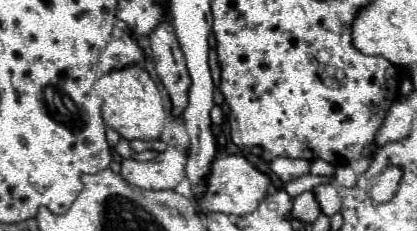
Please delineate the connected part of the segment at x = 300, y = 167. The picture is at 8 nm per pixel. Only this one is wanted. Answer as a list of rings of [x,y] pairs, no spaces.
[[[280,157],[280,159],[274,159],[274,161],[270,163],[270,171],[272,171],[282,183],[288,183],[288,181],[294,181],[294,179],[306,175],[306,173],[310,171],[310,161]]]

